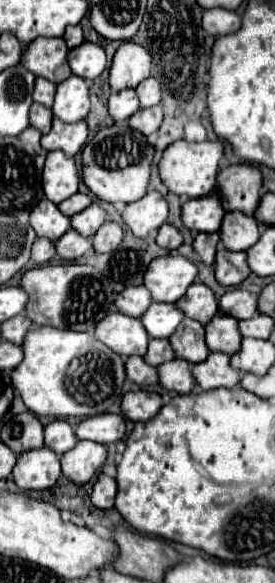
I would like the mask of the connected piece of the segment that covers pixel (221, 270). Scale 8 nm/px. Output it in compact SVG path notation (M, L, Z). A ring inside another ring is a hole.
M219 244L215 256L215 278L221 286L239 286L249 276L249 272L251 270L247 268L245 252L229 252Z

